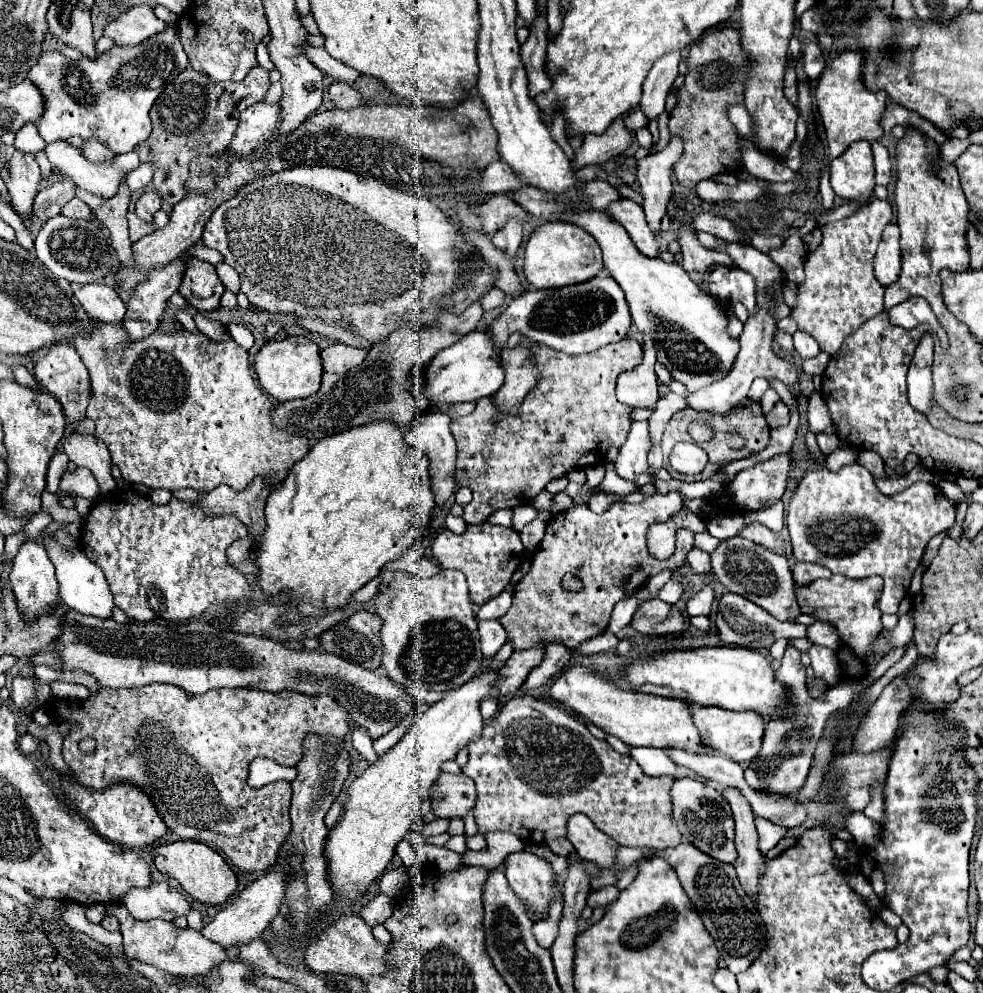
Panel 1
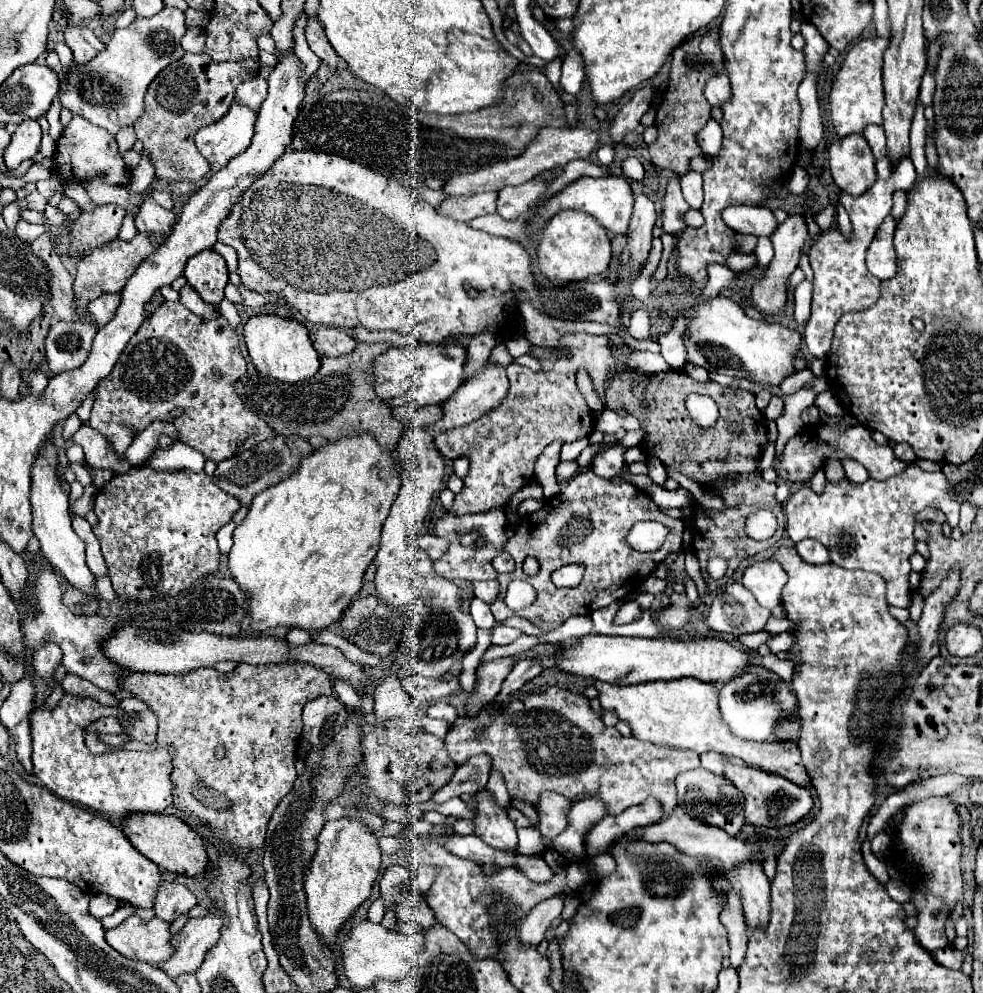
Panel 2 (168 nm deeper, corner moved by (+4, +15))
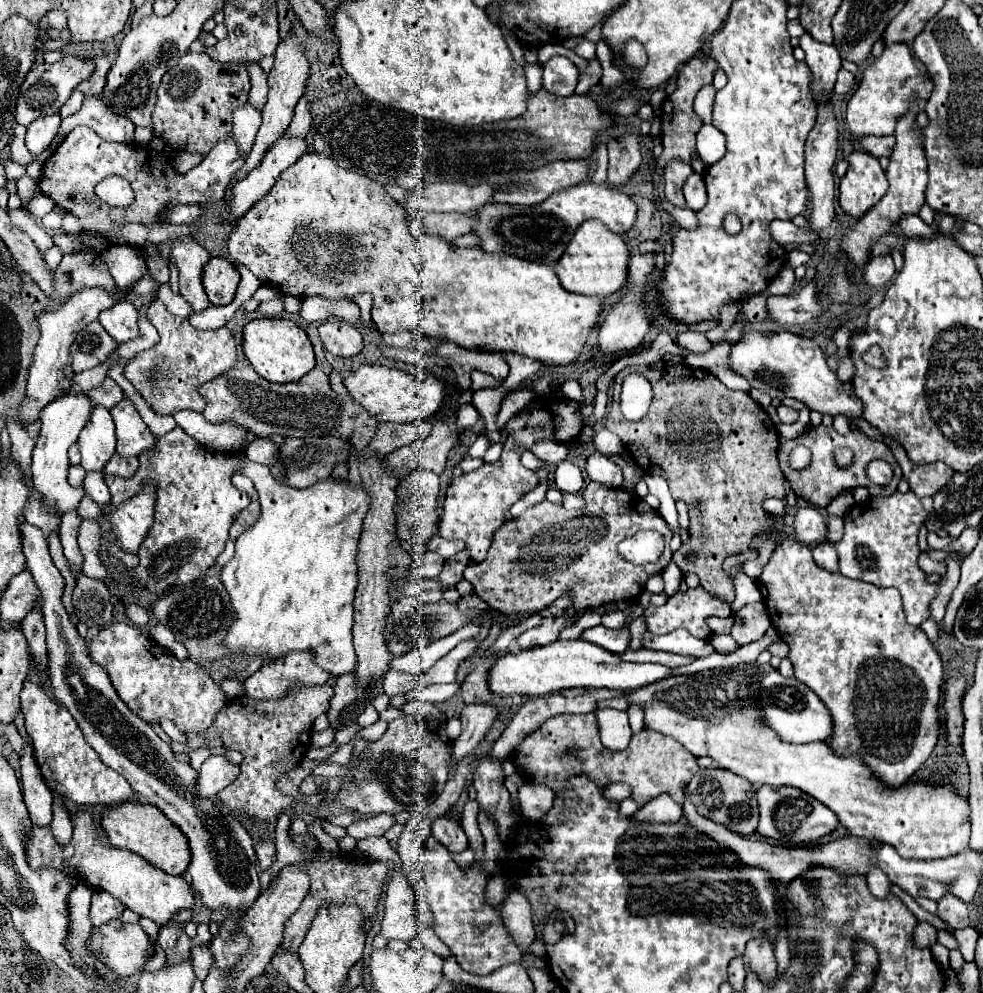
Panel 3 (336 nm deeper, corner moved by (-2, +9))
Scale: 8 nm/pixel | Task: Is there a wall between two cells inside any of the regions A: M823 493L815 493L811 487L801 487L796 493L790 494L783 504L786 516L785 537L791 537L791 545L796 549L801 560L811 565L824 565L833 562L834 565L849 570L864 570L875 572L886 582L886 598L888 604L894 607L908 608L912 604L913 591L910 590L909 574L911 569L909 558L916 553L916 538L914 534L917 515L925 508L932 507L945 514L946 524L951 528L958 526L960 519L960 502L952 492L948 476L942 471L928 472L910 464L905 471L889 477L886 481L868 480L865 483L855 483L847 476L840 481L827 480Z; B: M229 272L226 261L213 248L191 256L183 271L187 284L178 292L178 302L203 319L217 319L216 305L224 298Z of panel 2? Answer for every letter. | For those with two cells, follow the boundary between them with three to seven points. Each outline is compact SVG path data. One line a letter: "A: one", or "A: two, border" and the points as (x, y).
A: two, border (793, 545), (803, 539), (818, 540), (828, 551), (830, 561)
B: two, border (187, 284), (204, 300), (215, 305)

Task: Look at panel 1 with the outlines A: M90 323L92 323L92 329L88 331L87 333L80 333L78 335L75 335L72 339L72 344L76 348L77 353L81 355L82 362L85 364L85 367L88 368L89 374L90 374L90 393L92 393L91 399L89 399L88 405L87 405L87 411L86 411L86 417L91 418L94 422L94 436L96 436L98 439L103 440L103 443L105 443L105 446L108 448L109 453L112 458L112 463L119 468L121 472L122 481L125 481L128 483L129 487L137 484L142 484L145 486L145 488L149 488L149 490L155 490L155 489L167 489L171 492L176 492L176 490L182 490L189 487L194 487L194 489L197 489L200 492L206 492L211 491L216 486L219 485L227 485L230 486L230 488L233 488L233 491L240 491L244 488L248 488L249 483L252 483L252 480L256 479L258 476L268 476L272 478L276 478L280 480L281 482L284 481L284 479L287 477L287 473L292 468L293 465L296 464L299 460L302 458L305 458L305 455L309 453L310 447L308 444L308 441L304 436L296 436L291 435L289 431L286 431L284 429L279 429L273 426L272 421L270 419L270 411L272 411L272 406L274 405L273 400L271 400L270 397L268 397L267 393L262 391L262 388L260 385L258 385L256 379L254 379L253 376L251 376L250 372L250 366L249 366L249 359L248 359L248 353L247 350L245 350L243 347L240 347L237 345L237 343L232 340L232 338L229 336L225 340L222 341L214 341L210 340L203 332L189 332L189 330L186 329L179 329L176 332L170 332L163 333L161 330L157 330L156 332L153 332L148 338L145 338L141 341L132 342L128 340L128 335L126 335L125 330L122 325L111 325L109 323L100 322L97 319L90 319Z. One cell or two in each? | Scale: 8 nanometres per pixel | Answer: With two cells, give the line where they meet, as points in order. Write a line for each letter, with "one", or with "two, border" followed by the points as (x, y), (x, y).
A: one

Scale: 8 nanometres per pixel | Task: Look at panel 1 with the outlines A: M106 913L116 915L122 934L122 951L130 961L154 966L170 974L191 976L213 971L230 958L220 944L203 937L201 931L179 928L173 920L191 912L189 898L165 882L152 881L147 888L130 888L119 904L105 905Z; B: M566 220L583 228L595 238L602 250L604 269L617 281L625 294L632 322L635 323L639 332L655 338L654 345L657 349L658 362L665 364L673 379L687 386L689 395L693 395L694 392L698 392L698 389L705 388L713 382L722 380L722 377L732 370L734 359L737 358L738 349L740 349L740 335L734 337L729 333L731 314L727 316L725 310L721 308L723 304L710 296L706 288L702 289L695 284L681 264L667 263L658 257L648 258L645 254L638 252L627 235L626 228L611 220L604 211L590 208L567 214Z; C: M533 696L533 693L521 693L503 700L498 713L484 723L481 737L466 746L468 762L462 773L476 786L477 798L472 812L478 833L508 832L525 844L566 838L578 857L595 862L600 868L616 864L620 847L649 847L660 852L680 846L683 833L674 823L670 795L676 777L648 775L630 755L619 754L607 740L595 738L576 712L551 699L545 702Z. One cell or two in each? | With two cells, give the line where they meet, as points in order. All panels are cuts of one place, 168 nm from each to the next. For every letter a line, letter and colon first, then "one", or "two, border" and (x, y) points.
A: two, border (122, 902), (122, 905), (137, 919), (157, 918), (171, 921)
B: one
C: two, border (566, 837), (565, 827), (568, 819), (579, 812), (586, 815), (619, 847)

